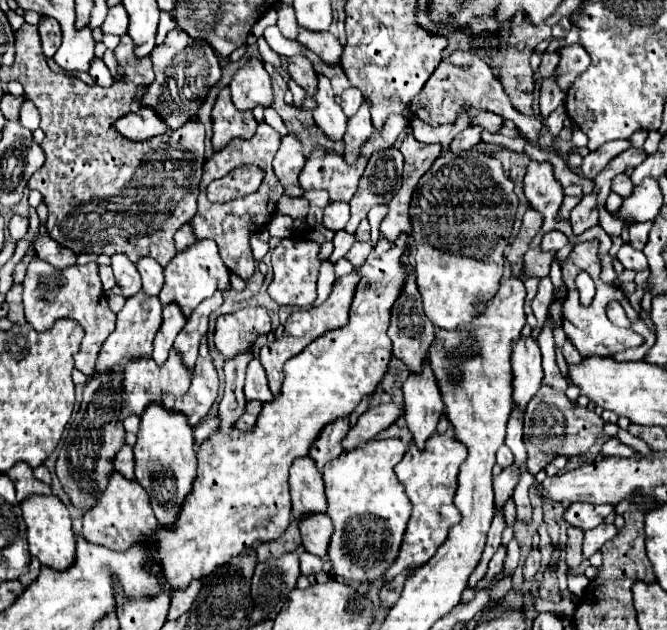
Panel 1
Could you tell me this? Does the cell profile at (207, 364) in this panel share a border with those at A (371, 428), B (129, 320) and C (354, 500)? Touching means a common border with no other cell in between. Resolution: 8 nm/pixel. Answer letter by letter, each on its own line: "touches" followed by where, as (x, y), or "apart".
A: apart
B: apart
C: apart

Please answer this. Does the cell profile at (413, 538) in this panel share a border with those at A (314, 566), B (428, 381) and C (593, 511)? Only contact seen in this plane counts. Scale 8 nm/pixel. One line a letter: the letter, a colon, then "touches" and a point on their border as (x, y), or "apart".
A: apart
B: touches (424, 443)
C: apart

